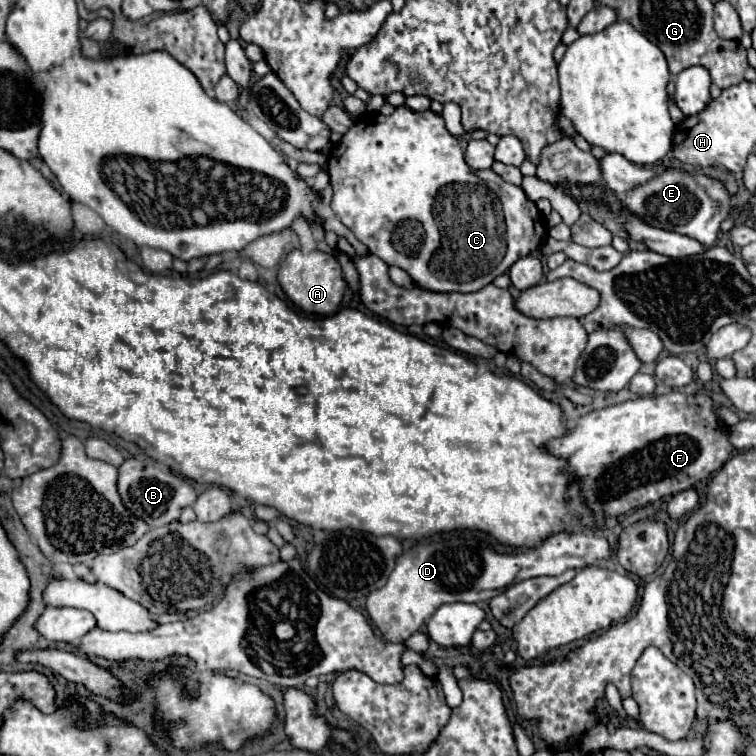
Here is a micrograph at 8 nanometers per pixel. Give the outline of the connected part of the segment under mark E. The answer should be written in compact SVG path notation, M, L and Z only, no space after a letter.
M666 169L660 175L654 175L648 183L638 185L626 193L624 205L630 215L636 215L640 221L660 227L666 231L674 231L686 237L700 241L704 247L712 247L718 239L720 223L730 217L730 193L720 179L702 175L702 173L686 173L680 169Z

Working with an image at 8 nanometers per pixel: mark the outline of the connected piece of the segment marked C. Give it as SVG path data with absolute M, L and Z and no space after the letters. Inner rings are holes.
M400 105L390 115L370 113L356 121L358 123L348 129L328 159L330 183L334 187L332 209L338 213L340 221L370 249L372 255L380 257L388 265L404 269L422 289L438 293L480 291L498 275L506 273L516 259L542 247L546 239L546 221L536 209L536 203L524 195L522 187L502 181L502 177L492 173L492 169L472 171L464 161L458 139L448 133L442 115L432 109L412 111L406 105ZM442 187L448 187L446 201L440 205L438 213L432 215L436 193ZM448 219L452 219L452 231L439 232L440 225ZM416 220L425 229L425 240L419 253L408 253L408 233L414 235L422 229ZM404 221L408 221L410 227L402 229Z

